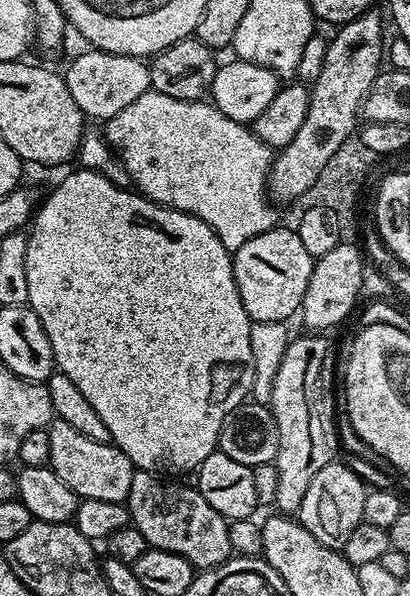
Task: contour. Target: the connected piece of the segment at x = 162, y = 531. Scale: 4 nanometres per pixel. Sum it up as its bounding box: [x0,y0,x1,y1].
[125,470,232,571]

